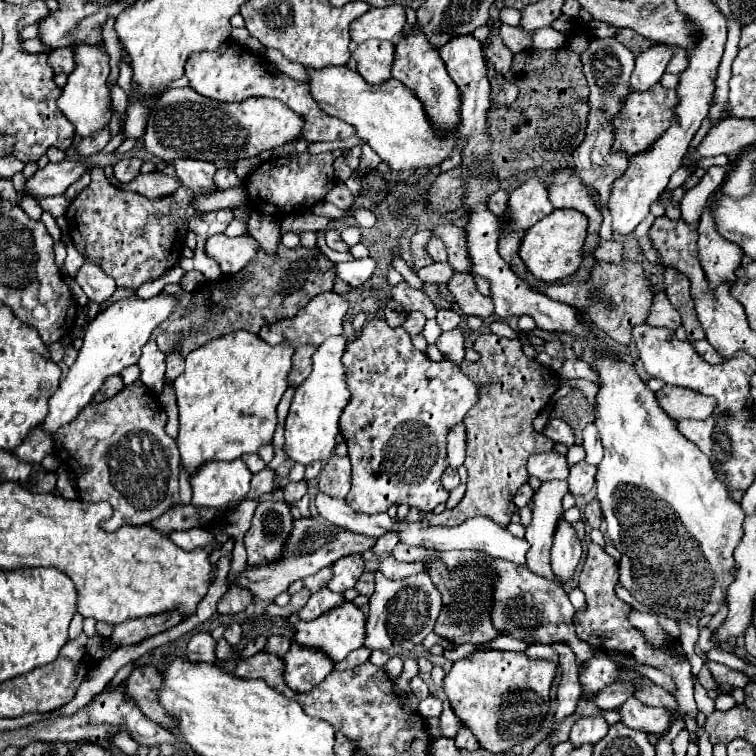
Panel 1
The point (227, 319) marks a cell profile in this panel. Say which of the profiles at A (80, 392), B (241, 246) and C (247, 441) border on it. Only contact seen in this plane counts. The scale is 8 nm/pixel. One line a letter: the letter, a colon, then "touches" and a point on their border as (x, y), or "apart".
A: touches (171, 313)
B: touches (252, 258)
C: touches (222, 336)

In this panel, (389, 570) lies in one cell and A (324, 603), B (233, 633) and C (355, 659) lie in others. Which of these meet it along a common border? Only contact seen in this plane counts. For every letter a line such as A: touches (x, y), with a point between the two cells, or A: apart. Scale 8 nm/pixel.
A: apart
B: apart
C: apart

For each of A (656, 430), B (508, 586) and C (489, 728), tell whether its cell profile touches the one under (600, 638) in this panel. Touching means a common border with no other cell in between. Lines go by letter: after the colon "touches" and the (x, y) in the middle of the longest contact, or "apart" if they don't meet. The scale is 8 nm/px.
A: touches (617, 571)
B: touches (578, 634)
C: apart

